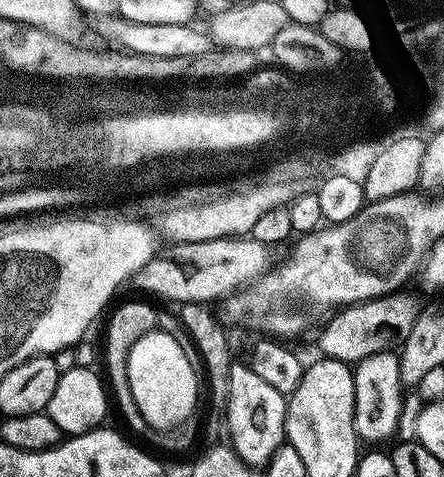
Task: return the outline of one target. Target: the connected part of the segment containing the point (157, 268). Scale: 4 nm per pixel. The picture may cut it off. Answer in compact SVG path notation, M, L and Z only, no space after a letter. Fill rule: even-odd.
M215 238L207 242L191 242L190 244L173 244L171 250L164 256L158 254L151 262L140 268L135 275L135 284L153 296L162 296L165 300L174 300L177 306L183 304L209 304L213 300L221 300L236 288L262 274L269 264L270 249L266 245L255 242L251 238Z

